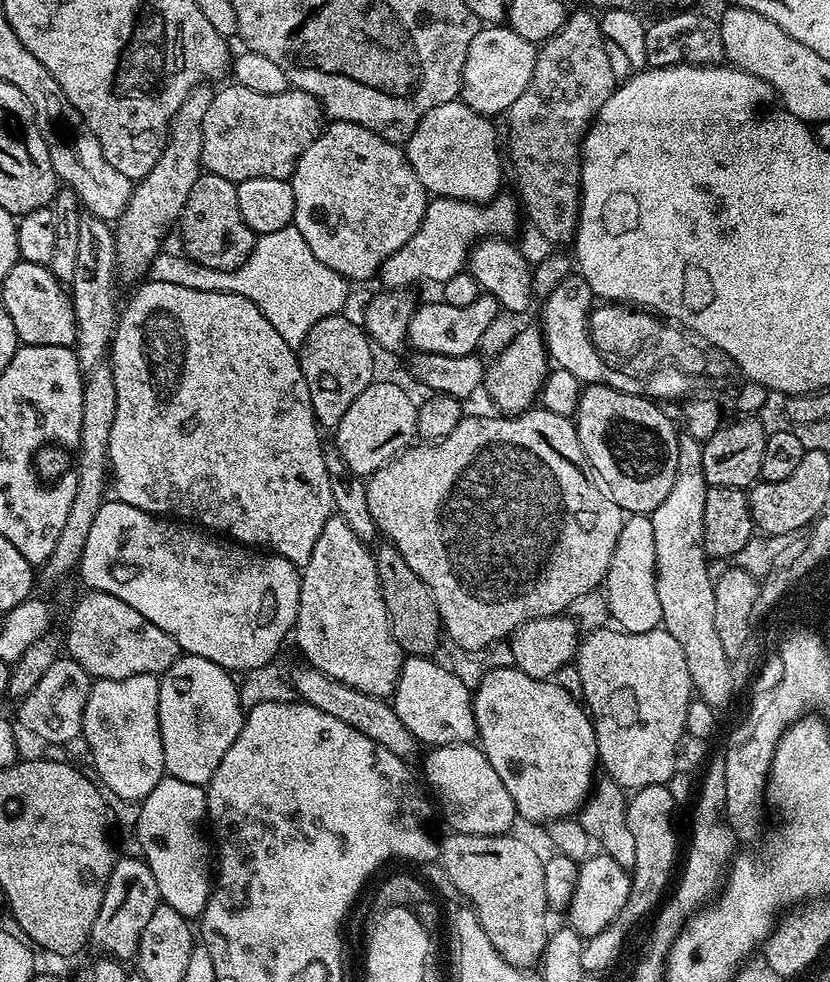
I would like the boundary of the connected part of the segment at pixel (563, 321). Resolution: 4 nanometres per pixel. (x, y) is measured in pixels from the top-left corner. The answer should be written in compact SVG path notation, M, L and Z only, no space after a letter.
M568 274L562 283L539 305L540 320L538 327L544 335L544 344L551 363L562 370L570 370L581 385L599 384L601 381L611 388L622 392L636 392L634 378L625 374L604 376L605 357L595 348L588 328L589 313L594 308L594 297L588 283L579 274Z

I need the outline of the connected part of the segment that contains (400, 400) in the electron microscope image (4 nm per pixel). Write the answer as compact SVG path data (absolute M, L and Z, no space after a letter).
M380 378L366 386L334 429L334 443L346 466L354 474L367 478L400 455L417 439L417 407L417 401L412 401L411 394L400 384Z

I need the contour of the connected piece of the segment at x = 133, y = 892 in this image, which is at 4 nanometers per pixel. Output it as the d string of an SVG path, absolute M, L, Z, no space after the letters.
M139 855L123 856L117 859L112 866L112 873L108 879L106 890L102 894L102 906L98 910L98 918L94 918L92 935L90 937L91 947L97 948L97 953L108 958L115 958L121 962L128 962L135 957L138 950L138 942L142 938L142 930L146 927L146 921L154 915L154 910L161 904L158 894L158 882L154 882L154 874L150 874L150 866Z

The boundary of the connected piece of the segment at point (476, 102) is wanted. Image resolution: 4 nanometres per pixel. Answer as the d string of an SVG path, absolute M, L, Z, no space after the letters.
M506 26L481 27L474 42L470 42L470 50L466 54L466 66L462 70L459 99L463 100L466 106L470 106L474 111L489 118L496 118L499 112L500 115L507 113L508 108L517 101L518 96L526 90L527 84L531 81L537 51L537 45L526 42L526 38L514 34L514 30L510 30Z

